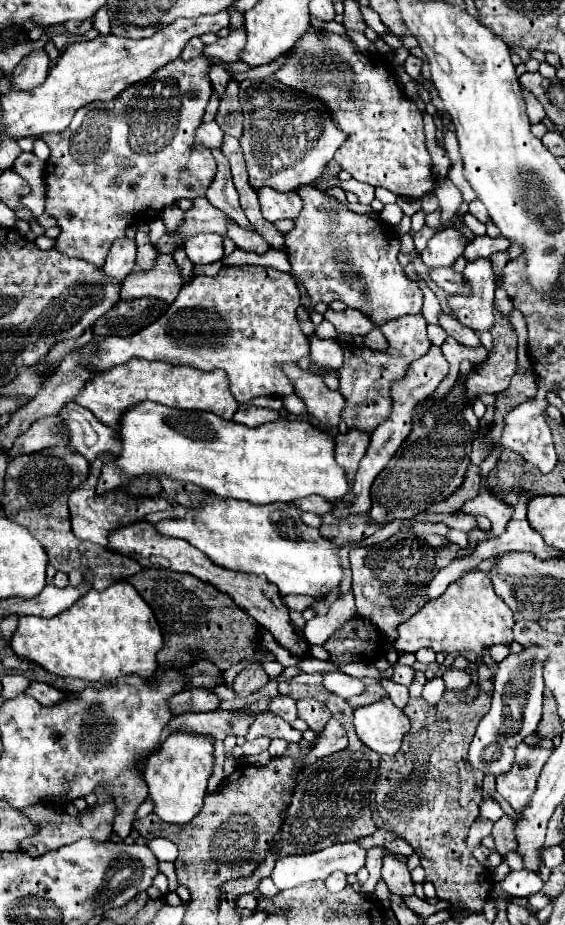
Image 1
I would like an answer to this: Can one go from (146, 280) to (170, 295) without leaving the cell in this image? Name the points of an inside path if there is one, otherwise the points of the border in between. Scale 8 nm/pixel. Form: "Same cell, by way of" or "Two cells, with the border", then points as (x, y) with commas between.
Same cell, by way of (156, 291)

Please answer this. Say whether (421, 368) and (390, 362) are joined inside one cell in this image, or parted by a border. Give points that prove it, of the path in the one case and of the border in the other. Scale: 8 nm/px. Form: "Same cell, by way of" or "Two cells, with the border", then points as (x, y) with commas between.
Two cells, with the border (388, 418), (392, 410), (391, 384), (395, 380), (402, 379), (408, 367), (416, 359), (425, 355), (431, 345)

